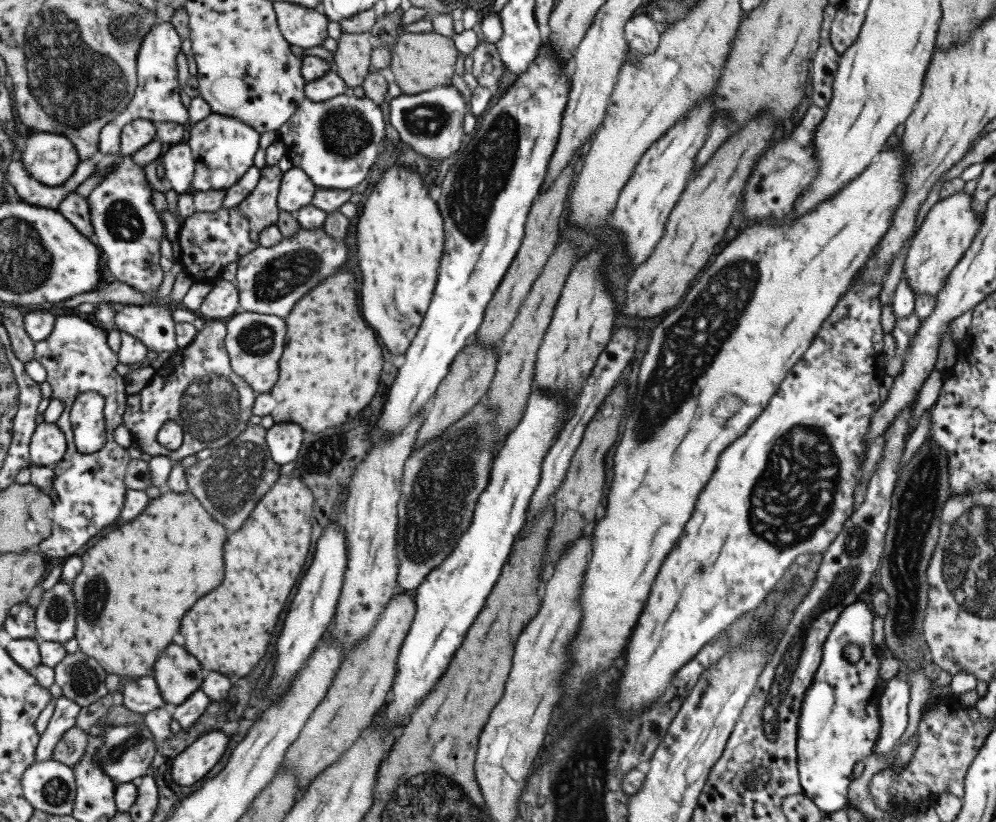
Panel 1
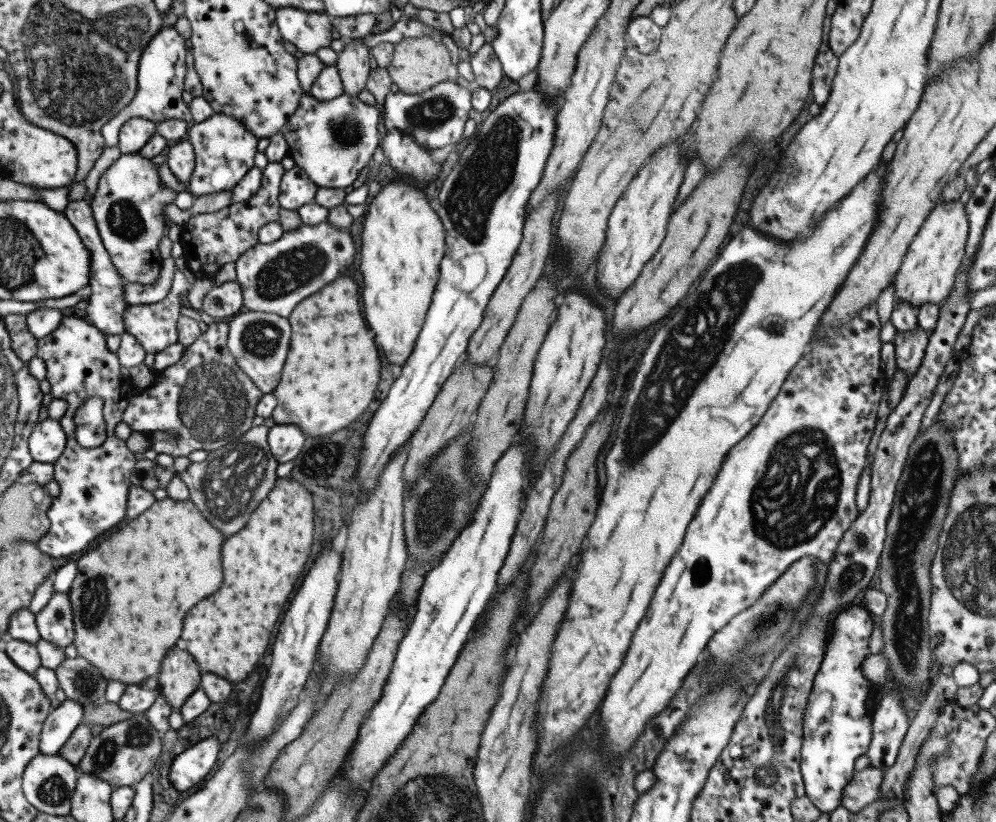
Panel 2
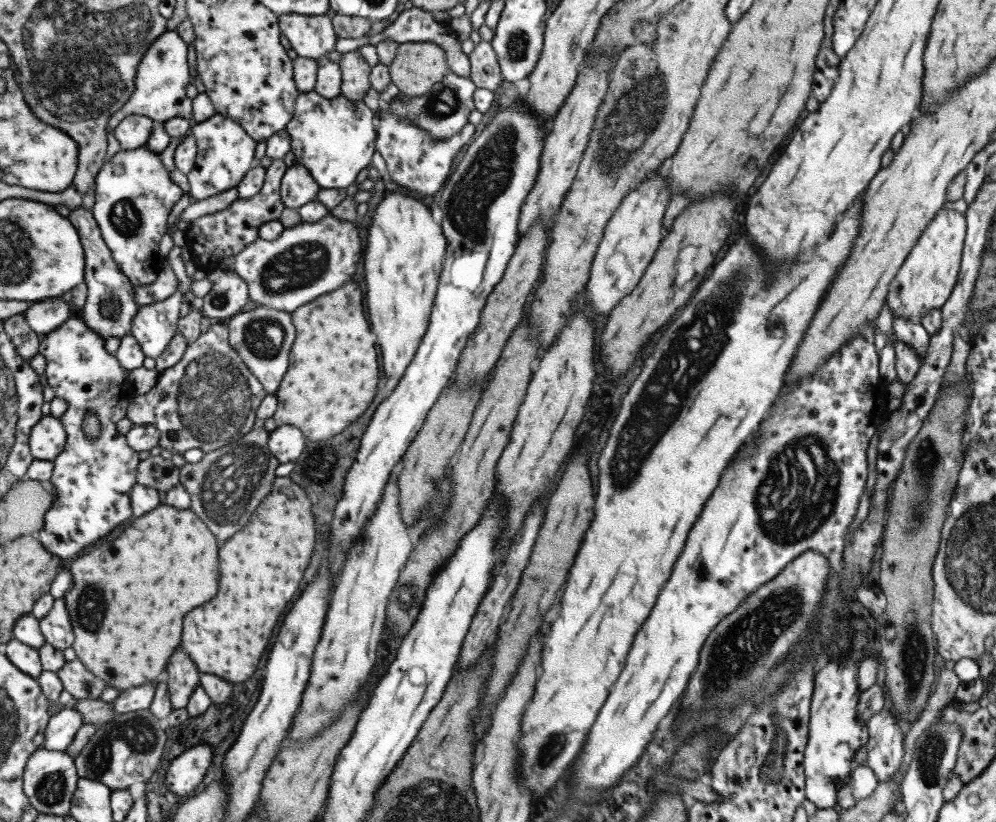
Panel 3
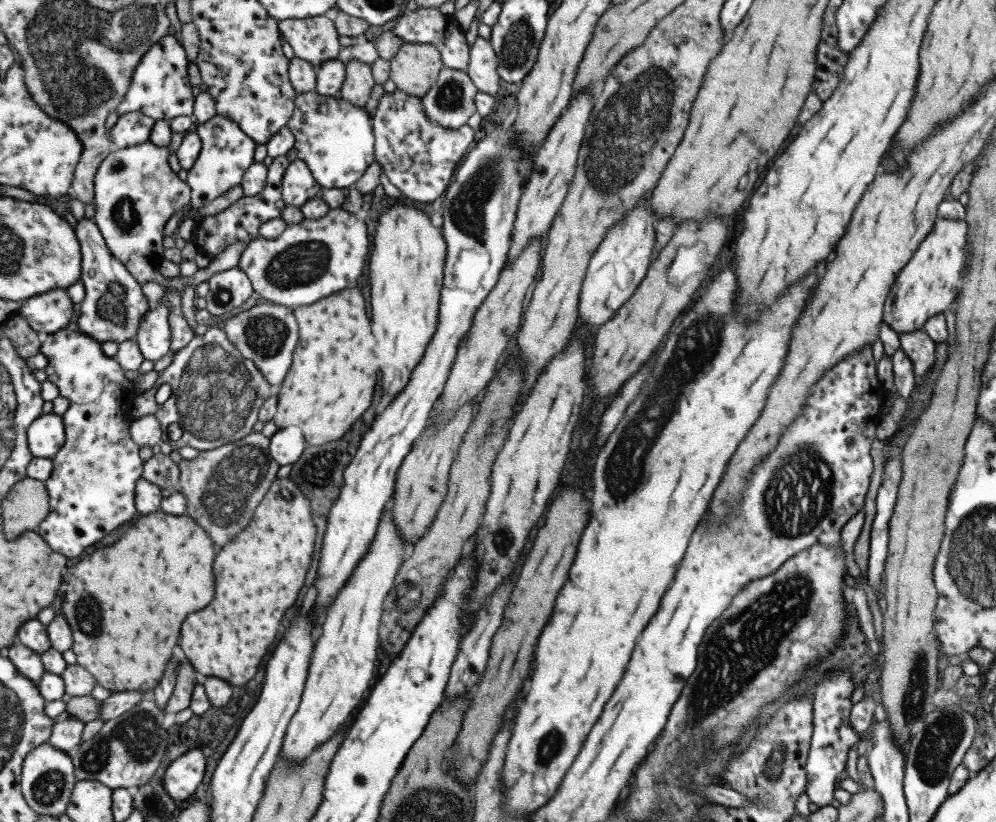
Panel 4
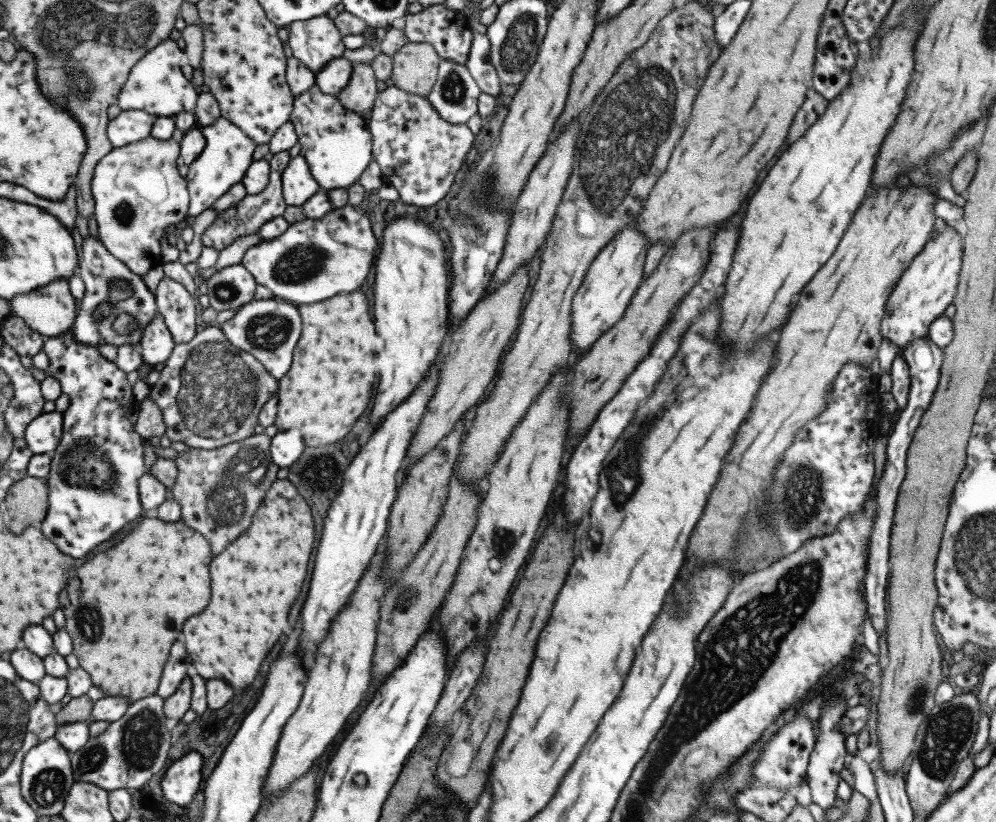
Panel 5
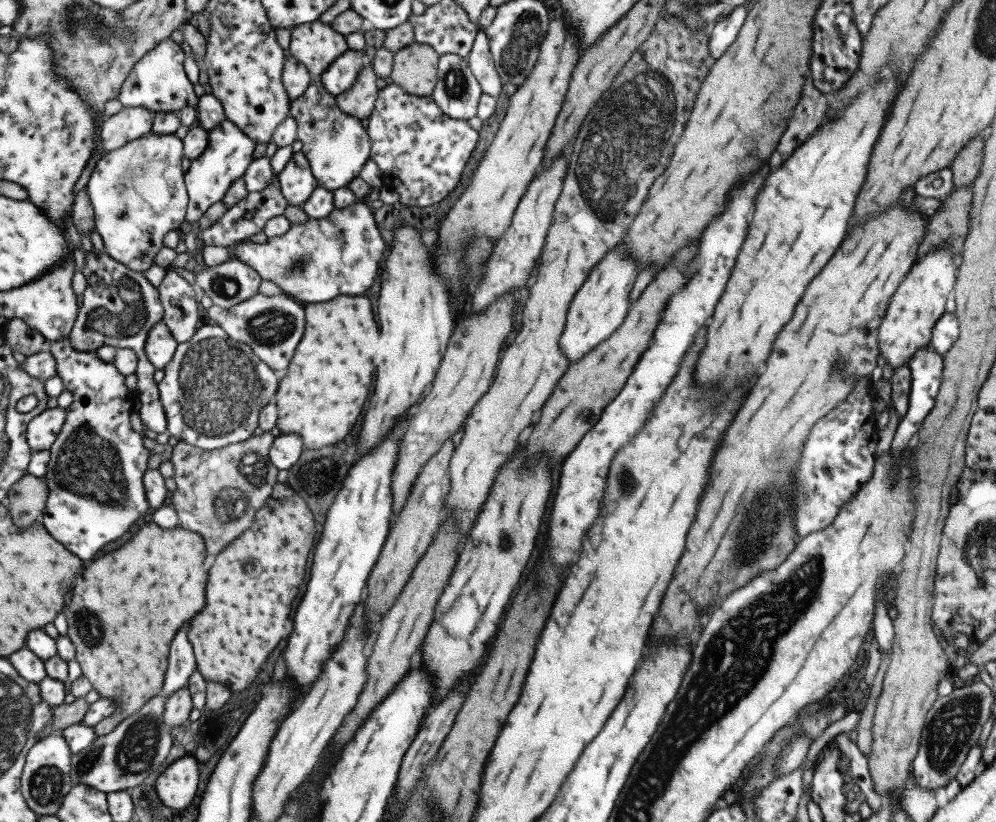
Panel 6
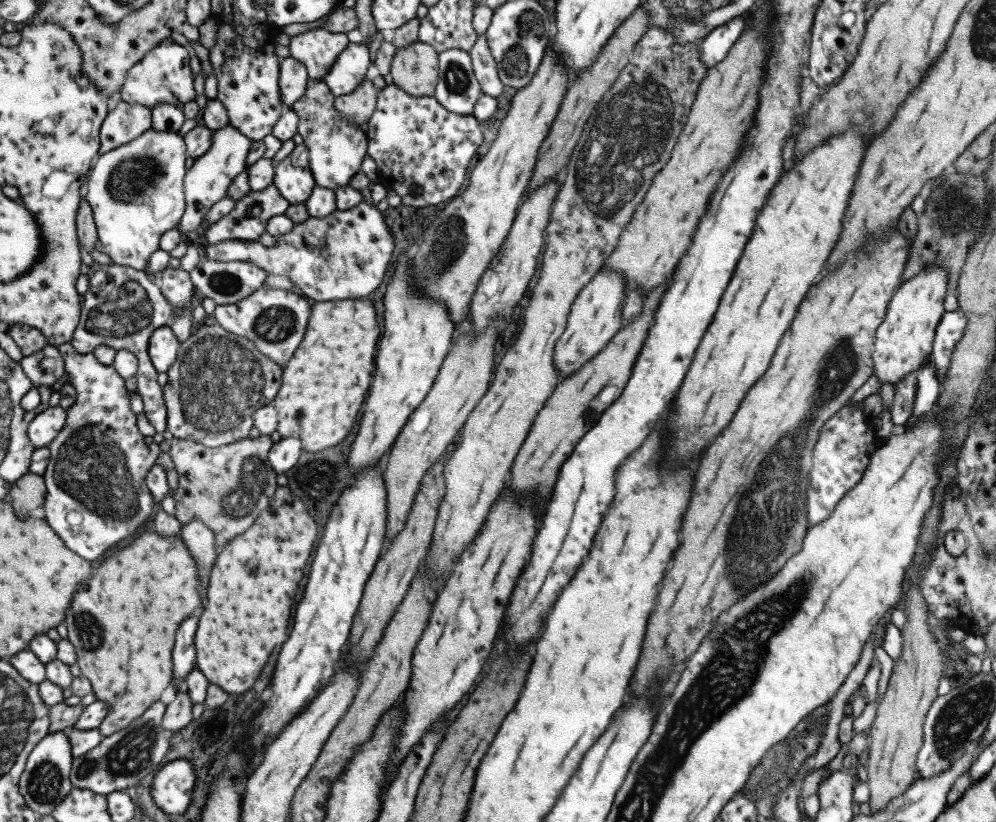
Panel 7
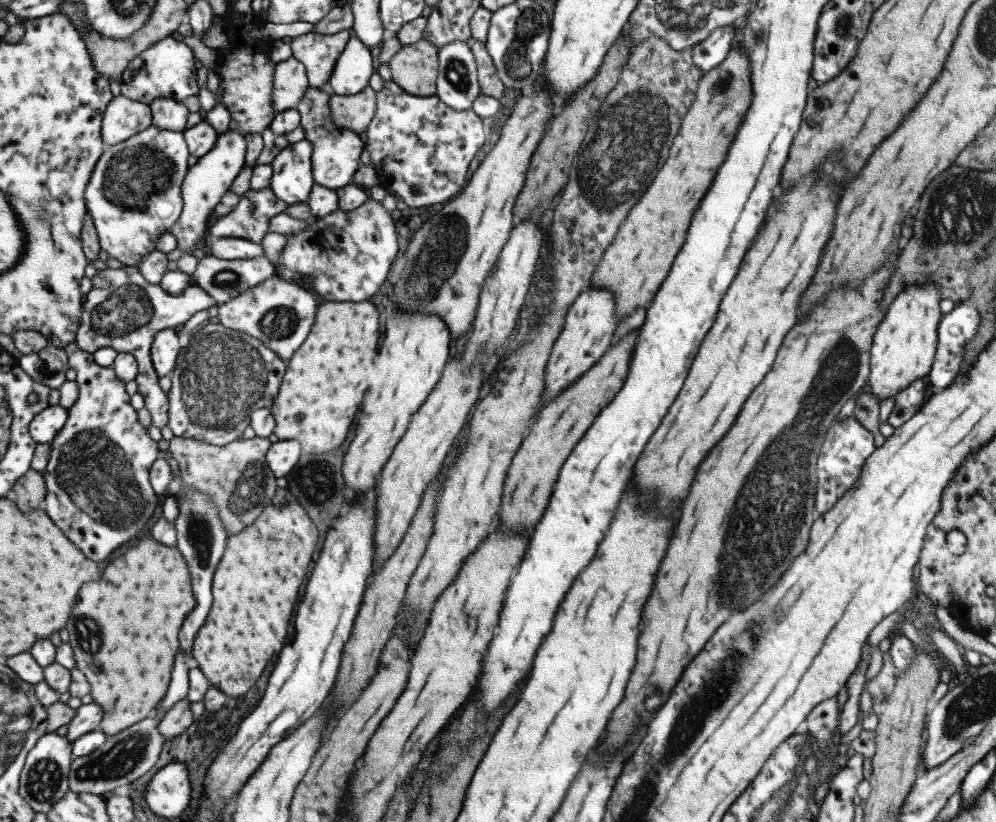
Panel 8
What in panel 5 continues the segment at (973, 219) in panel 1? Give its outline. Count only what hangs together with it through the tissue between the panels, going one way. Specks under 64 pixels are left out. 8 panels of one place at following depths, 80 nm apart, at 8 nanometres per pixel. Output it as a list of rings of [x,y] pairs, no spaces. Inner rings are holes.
[[[948,223],[932,239],[926,240],[923,248],[914,256],[914,259],[905,267],[897,282],[895,282],[893,290],[887,297],[886,310],[881,317],[880,335],[900,349],[896,355],[901,355],[902,348],[912,340],[926,337],[929,323],[938,316],[943,315],[947,306],[953,303],[960,264],[962,263],[962,243],[961,236],[957,233],[957,230],[953,229]]]

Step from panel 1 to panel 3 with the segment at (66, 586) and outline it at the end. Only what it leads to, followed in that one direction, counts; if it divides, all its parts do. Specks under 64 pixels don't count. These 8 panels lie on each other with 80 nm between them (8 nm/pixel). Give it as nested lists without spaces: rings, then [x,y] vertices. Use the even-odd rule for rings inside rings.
[[[58,598],[54,602],[53,610],[45,616],[45,620],[41,620],[41,630],[47,638],[47,643],[55,649],[73,648],[76,636],[71,626],[67,604],[63,598]]]

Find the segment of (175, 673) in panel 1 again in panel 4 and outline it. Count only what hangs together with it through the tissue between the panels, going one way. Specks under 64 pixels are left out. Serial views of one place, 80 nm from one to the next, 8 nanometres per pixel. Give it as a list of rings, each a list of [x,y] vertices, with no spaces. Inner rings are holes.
[[[187,660],[179,664],[177,678],[173,696],[165,710],[169,714],[190,708],[195,687],[202,680],[199,673],[193,670],[191,662],[187,662]]]

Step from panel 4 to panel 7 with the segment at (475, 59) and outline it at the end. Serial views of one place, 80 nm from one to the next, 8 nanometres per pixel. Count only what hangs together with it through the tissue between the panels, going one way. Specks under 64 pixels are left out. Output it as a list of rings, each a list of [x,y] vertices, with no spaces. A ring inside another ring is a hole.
[[[478,36],[468,51],[471,67],[483,95],[495,99],[502,93],[503,84],[496,72],[494,60],[488,50],[484,36]]]

